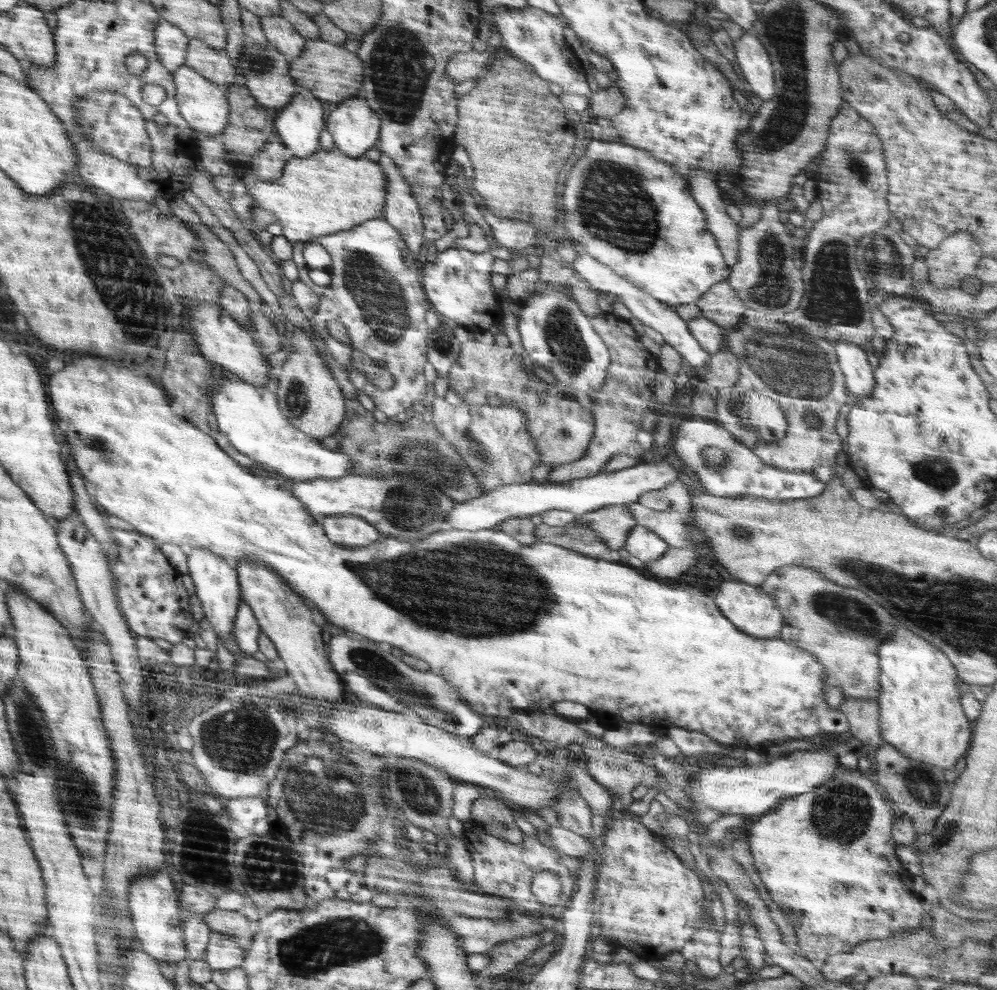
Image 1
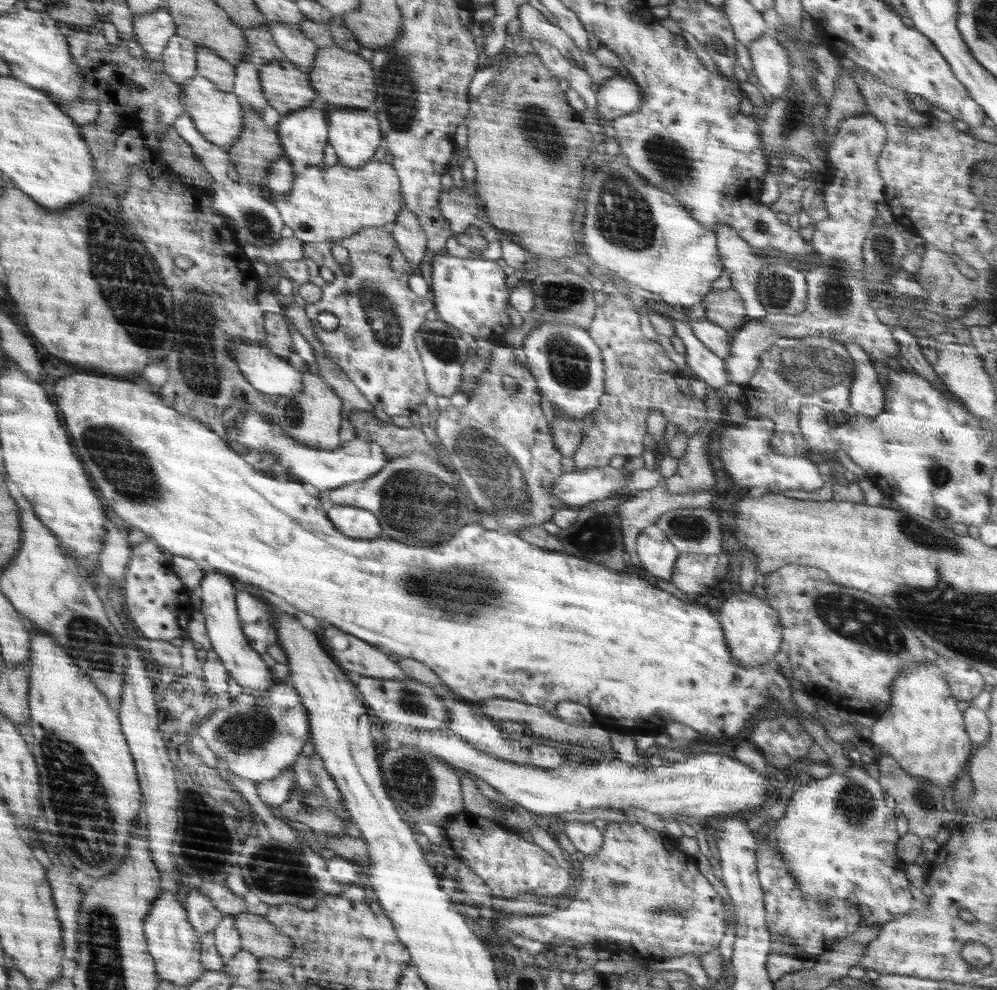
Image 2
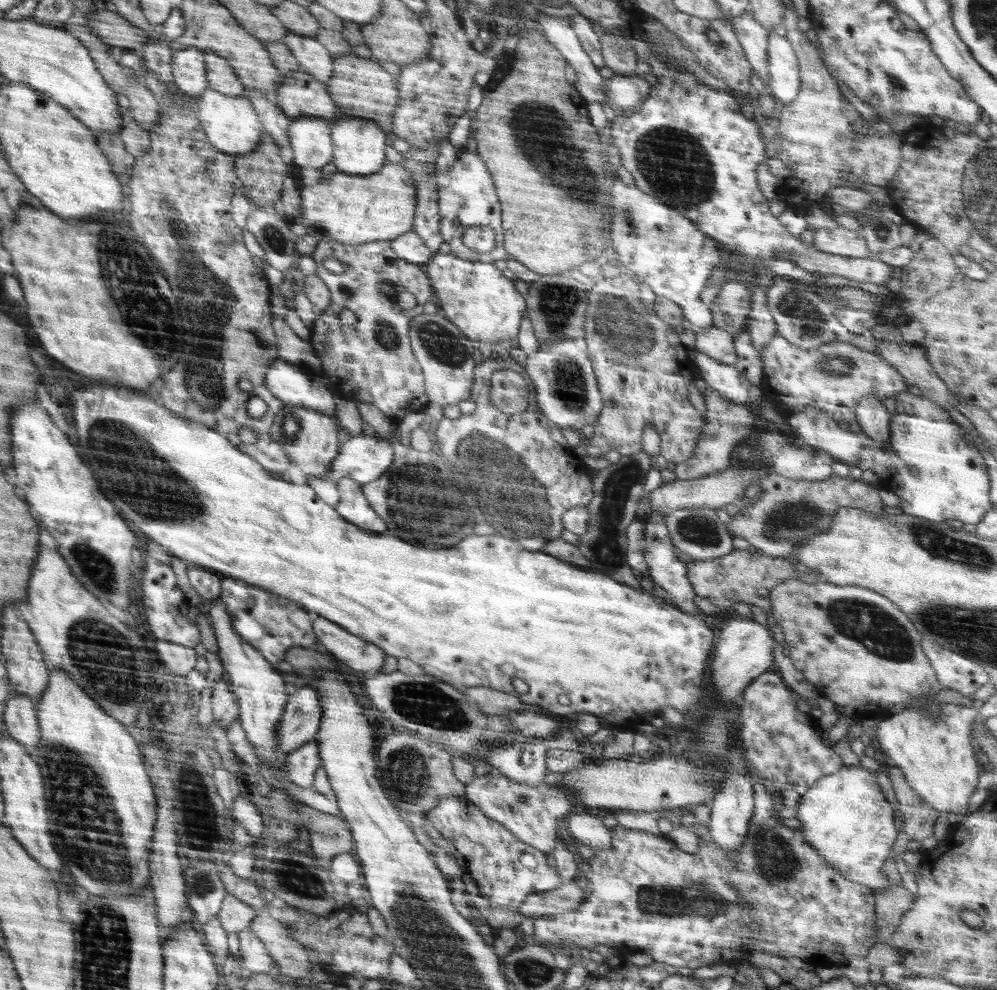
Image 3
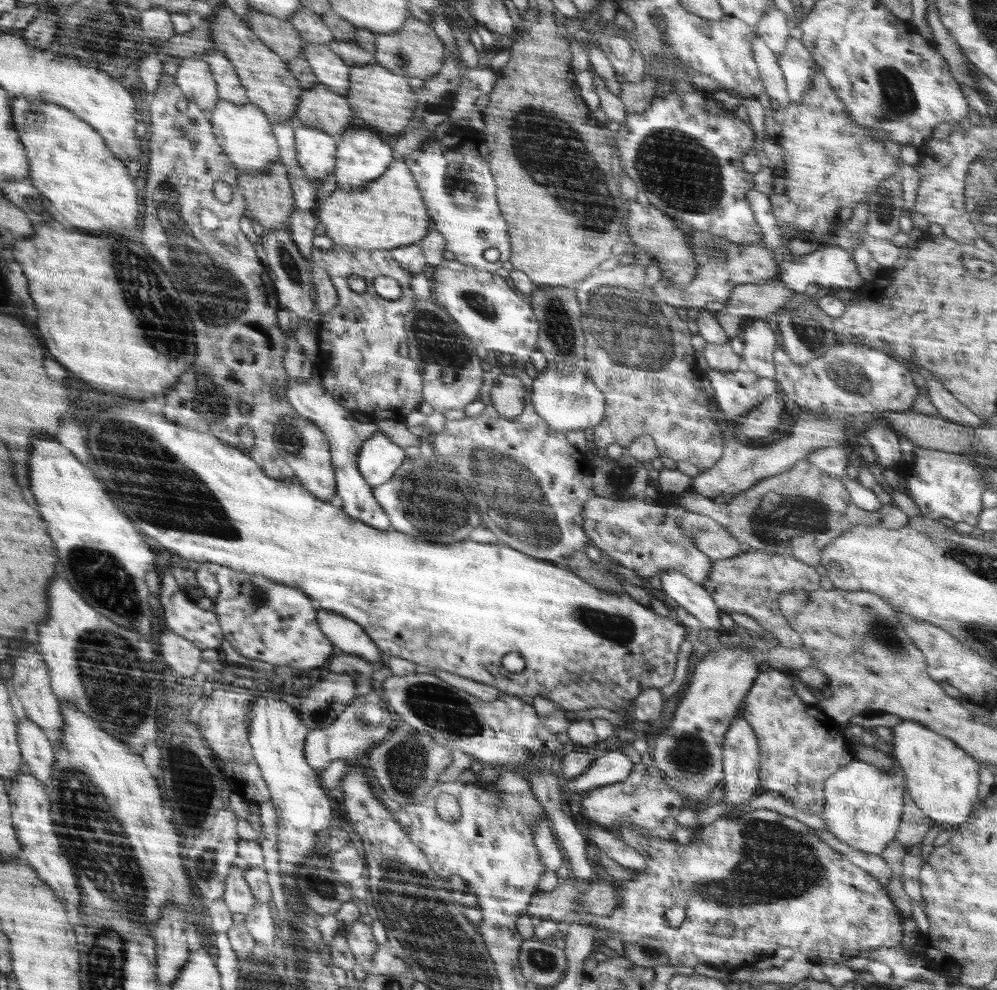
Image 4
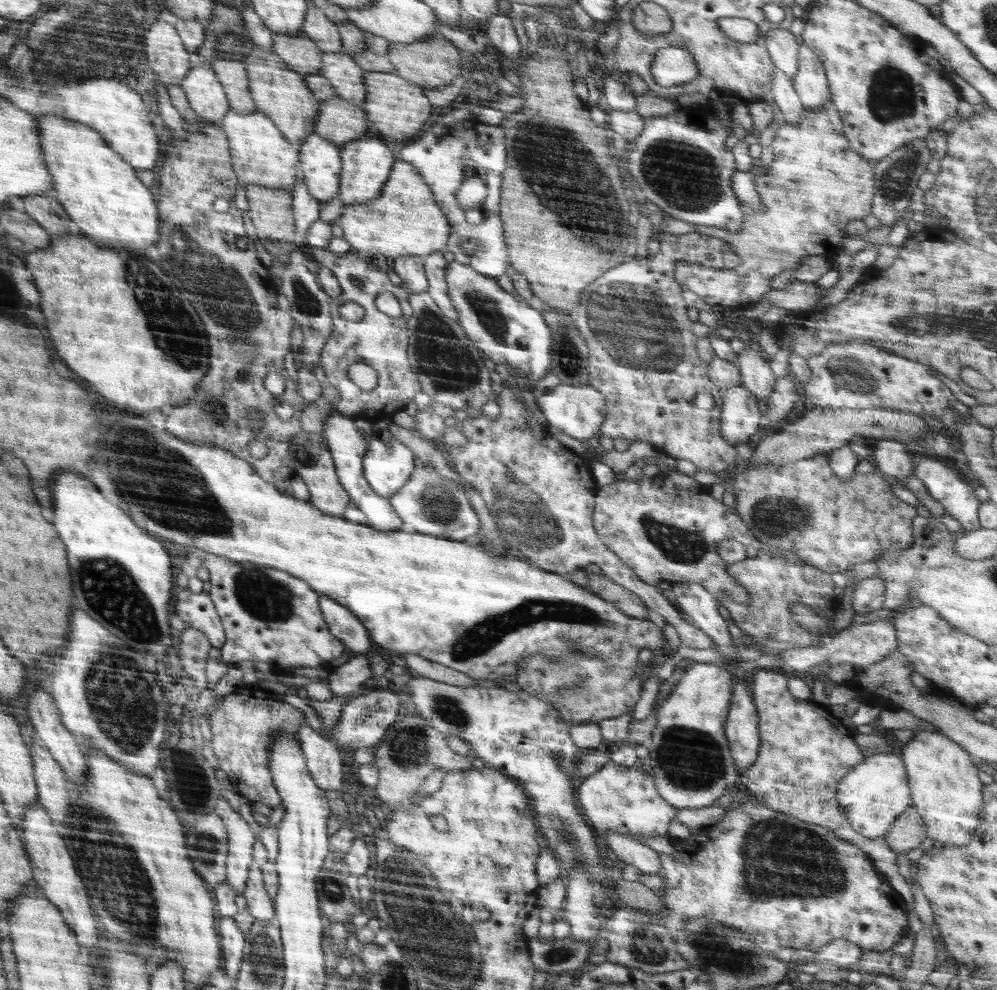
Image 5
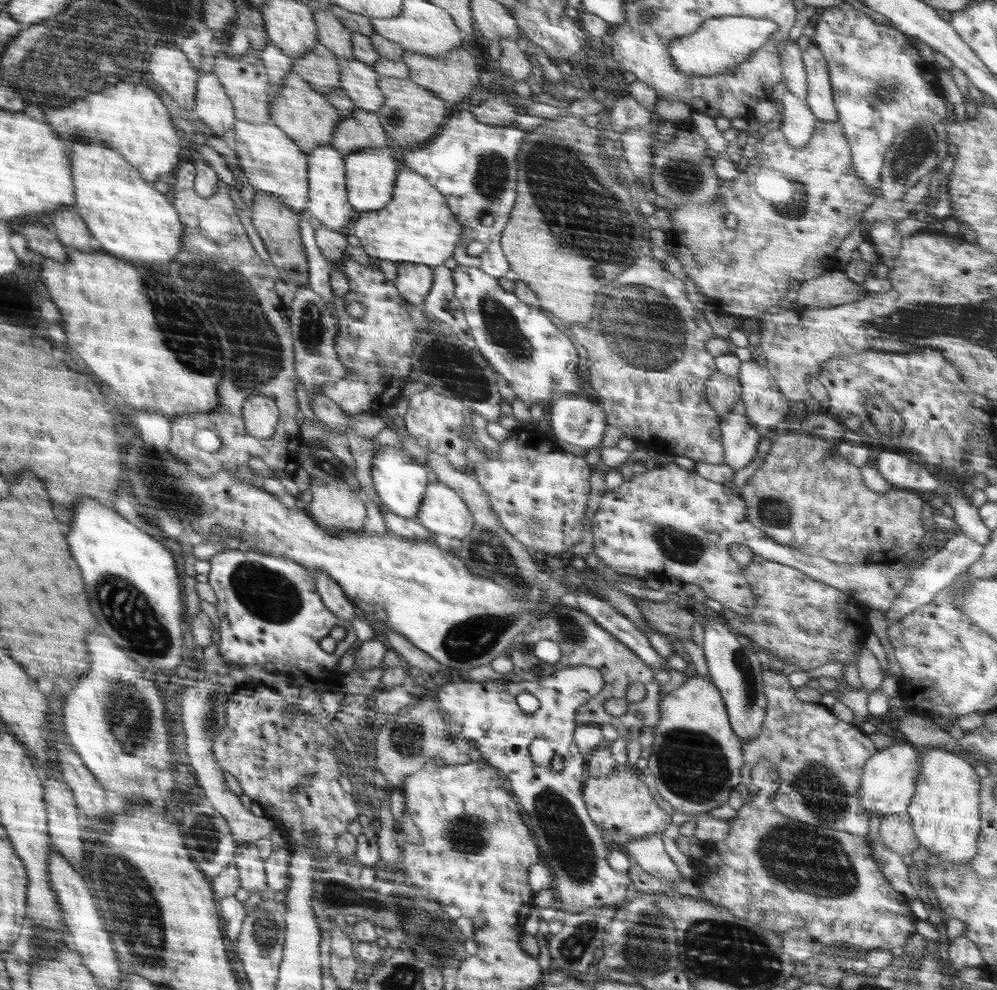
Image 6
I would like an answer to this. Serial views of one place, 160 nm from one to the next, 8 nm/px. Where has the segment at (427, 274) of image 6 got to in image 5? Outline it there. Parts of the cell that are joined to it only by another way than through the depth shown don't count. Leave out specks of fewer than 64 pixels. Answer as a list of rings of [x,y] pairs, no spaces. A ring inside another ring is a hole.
[[[397,256],[391,259],[391,267],[400,276],[402,287],[408,294],[418,294],[428,288],[427,276],[423,267],[423,256]]]

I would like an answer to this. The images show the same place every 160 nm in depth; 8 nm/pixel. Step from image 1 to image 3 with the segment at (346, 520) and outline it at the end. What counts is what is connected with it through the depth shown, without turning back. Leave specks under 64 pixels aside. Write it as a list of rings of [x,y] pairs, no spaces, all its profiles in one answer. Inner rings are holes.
[[[340,479],[337,482],[340,500],[335,506],[335,511],[344,520],[355,524],[362,530],[386,532],[386,523],[369,505],[363,495],[361,486],[360,483],[352,479]]]

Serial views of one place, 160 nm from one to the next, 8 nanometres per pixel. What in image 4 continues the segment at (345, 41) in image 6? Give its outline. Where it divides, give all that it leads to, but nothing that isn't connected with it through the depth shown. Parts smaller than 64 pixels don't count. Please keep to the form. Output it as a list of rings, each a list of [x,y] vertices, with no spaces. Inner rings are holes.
[[[300,6],[289,16],[289,21],[306,43],[326,45],[334,40],[330,27],[321,19],[321,15],[306,7]]]

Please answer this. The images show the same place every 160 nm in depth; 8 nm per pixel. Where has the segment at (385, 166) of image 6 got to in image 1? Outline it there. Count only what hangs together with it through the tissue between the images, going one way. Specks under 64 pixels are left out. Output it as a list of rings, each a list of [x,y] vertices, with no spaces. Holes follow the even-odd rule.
[[[360,96],[344,99],[337,103],[325,124],[325,128],[333,136],[335,147],[352,158],[362,157],[367,150],[374,148],[379,137],[380,127],[381,120],[378,115],[370,108],[366,99]]]

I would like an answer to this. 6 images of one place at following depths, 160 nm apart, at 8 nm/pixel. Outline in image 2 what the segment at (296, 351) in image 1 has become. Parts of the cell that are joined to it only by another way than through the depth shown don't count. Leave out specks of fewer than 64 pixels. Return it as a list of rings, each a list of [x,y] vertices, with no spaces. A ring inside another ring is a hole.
[[[311,371],[301,373],[302,392],[296,396],[279,396],[276,412],[273,414],[275,425],[278,425],[292,440],[304,446],[322,450],[334,450],[342,445],[339,431],[342,423],[342,402],[331,386],[318,374]]]

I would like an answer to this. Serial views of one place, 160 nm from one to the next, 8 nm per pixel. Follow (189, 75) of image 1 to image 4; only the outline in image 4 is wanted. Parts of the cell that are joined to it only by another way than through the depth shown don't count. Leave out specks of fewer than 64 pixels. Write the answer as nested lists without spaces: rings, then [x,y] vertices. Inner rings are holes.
[[[220,98],[214,110],[206,113],[216,132],[217,143],[242,173],[261,173],[270,163],[279,159],[279,146],[272,122],[258,105],[250,102],[239,105]]]

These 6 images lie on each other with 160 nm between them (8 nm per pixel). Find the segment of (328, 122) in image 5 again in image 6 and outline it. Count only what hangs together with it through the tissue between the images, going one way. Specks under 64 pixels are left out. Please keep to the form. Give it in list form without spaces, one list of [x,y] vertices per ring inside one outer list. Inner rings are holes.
[[[356,107],[348,116],[343,116],[338,124],[335,124],[330,145],[344,156],[348,156],[354,151],[365,148],[392,150],[395,143],[387,137],[375,112]]]

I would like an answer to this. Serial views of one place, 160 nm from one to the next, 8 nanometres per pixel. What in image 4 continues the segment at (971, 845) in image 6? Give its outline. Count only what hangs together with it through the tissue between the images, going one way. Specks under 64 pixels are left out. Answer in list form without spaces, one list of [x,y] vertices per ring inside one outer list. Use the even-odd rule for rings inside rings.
[[[903,719],[900,724],[893,726],[891,729],[892,736],[894,736],[893,760],[906,775],[906,788],[909,790],[909,795],[916,806],[941,828],[955,829],[959,824],[966,822],[973,814],[973,804],[980,801],[978,798],[978,785],[980,784],[978,759],[960,748],[953,740],[930,730],[922,723]]]

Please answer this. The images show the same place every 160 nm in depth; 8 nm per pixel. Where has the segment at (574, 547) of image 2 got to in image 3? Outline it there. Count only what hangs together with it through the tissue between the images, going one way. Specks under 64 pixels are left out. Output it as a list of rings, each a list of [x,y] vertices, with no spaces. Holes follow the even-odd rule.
[[[638,452],[622,455],[616,464],[608,464],[597,470],[592,479],[593,497],[585,506],[589,512],[585,533],[578,535],[578,549],[592,562],[594,570],[614,578],[619,583],[626,583],[632,588],[640,589],[639,576],[634,571],[627,557],[626,528],[635,520],[636,509],[644,490],[646,475],[659,462],[651,454]]]

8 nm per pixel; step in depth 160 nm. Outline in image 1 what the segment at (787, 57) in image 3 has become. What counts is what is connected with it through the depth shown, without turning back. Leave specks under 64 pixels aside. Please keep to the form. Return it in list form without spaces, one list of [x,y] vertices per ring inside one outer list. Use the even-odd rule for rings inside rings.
[[[744,34],[733,41],[736,53],[735,64],[746,80],[750,90],[763,101],[769,101],[775,93],[775,78],[772,63],[762,43],[752,34]]]

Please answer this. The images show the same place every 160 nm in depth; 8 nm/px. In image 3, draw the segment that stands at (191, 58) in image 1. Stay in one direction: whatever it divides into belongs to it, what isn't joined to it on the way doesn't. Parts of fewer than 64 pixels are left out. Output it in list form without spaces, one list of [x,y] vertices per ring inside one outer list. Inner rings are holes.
[[[205,51],[204,57],[210,89],[216,89],[231,97],[244,96],[244,85],[225,57],[212,51]]]

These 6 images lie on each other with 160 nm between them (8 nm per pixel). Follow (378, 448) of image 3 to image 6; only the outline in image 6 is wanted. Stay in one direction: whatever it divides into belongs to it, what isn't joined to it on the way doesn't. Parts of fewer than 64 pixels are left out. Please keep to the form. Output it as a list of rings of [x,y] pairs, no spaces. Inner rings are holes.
[[[381,446],[373,456],[372,483],[376,494],[391,511],[406,518],[417,515],[426,485],[429,484],[428,473],[424,465],[414,461],[404,447]]]

